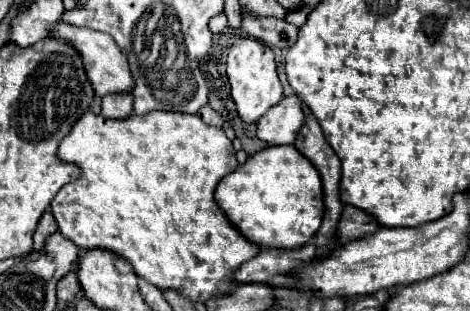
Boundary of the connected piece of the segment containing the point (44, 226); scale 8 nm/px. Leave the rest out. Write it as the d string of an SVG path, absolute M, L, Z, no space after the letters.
M45 211L45 213L41 215L41 219L39 219L37 231L35 231L35 235L33 235L33 239L35 239L35 249L39 251L39 249L43 247L43 243L45 243L45 239L47 239L49 235L53 235L55 231L57 231L55 219L53 219L53 215L51 215L49 211Z

